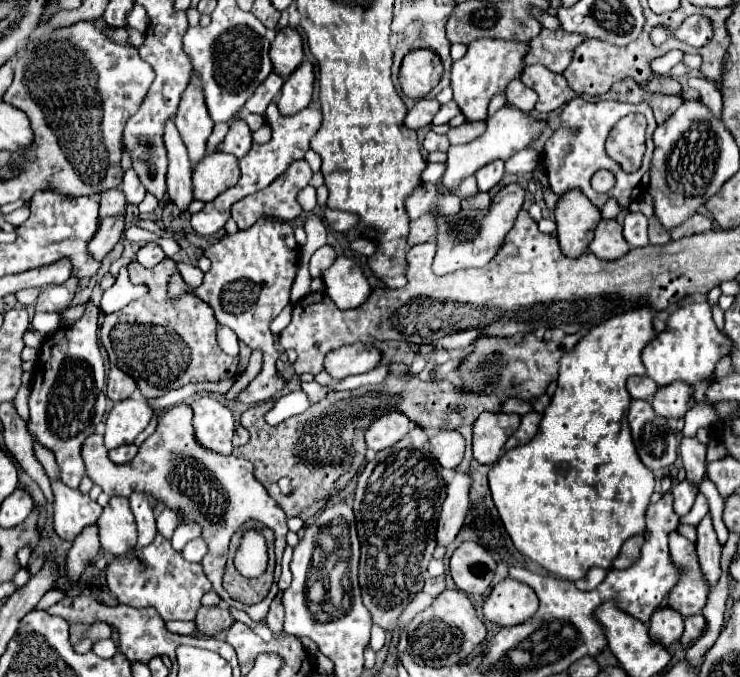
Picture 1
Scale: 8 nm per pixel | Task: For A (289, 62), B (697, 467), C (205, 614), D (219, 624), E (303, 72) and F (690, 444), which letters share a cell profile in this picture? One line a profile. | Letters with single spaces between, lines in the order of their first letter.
A
B F
C D
E

